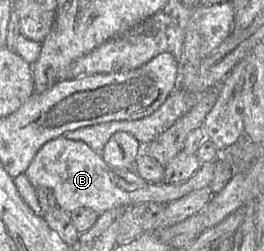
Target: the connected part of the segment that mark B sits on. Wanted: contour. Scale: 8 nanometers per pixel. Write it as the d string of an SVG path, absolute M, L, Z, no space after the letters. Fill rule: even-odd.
M63 135L45 143L34 156L25 174L35 187L52 190L56 205L72 213L80 207L88 207L99 215L115 207L132 207L144 202L169 204L195 190L207 187L214 175L215 162L202 163L198 170L180 184L150 183L140 177L134 168L109 167L102 156L85 142L66 139Z

